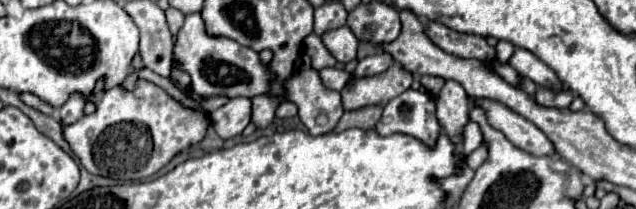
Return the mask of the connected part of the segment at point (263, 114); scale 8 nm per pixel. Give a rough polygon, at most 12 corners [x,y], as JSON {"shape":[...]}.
{"shape":[[279,96],[253,98],[253,124],[265,128],[275,118]]}

